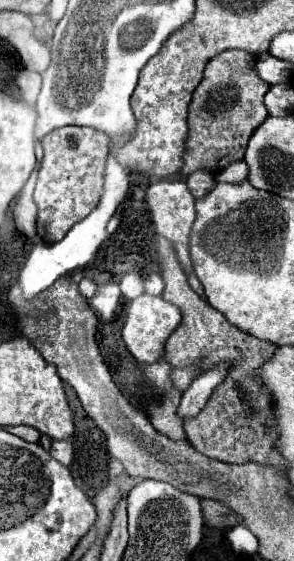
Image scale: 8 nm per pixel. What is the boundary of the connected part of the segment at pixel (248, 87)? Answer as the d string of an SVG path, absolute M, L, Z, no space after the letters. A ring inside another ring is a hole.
M224 51L216 55L204 69L204 79L196 87L188 111L188 139L184 151L182 173L190 175L198 169L222 171L244 157L250 135L264 123L268 109L264 95L270 89L254 69L256 57L248 51Z

